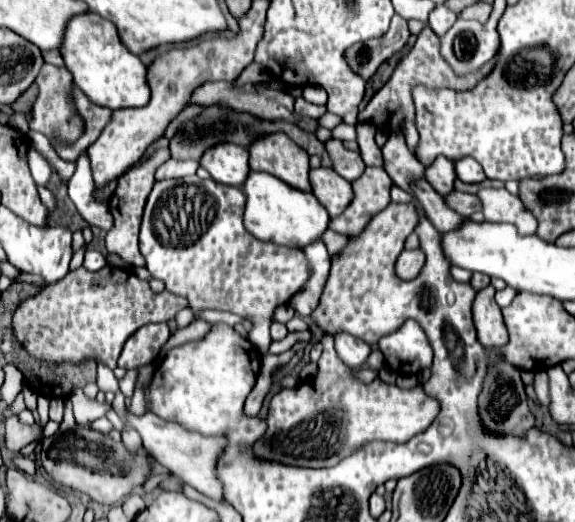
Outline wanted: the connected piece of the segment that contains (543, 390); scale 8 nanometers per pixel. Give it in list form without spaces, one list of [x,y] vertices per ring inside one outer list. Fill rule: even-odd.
[[[536,371],[534,391],[536,391],[540,403],[548,407],[550,405],[550,393],[548,393],[548,375],[546,375],[546,371]]]

